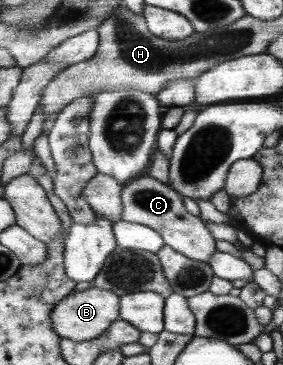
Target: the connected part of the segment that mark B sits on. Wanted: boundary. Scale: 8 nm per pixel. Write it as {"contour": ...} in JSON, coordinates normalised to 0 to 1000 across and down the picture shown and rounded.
{"contour":[[[325,784],[311,795],[261,800],[191,852],[194,907],[226,929],[272,937],[336,932],[371,921],[392,896],[431,874],[431,814],[385,795]]]}

